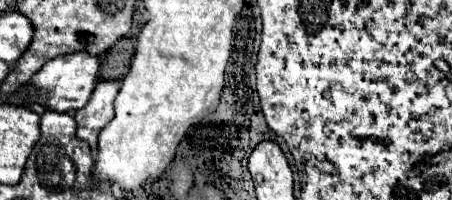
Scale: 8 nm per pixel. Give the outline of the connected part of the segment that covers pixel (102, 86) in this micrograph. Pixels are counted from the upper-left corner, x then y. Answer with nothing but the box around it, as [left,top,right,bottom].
[74,79,120,153]

